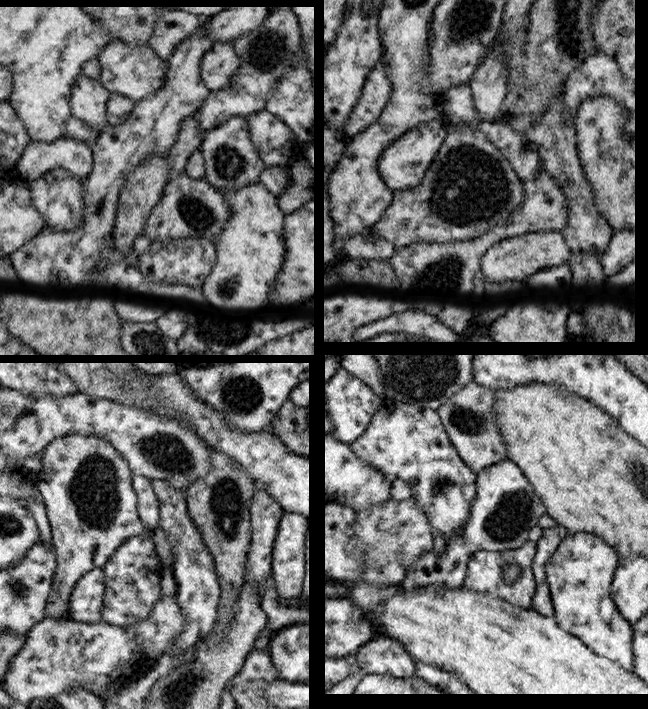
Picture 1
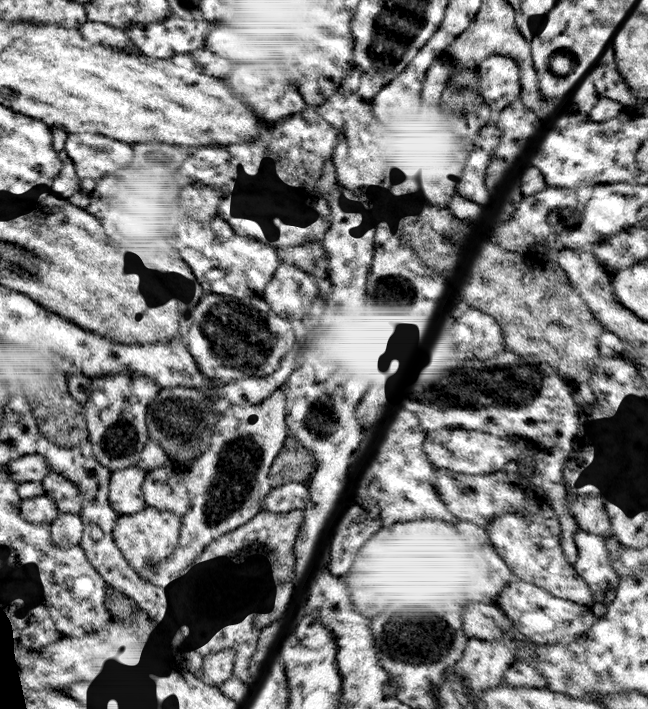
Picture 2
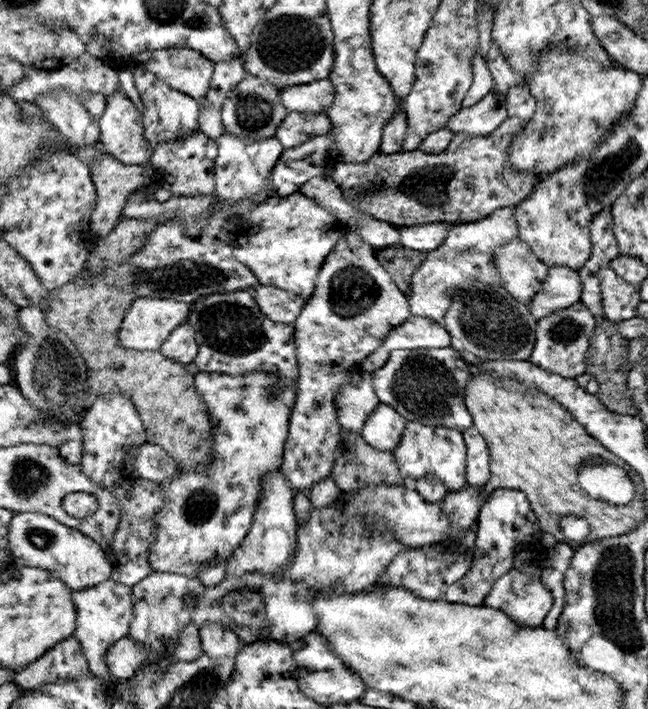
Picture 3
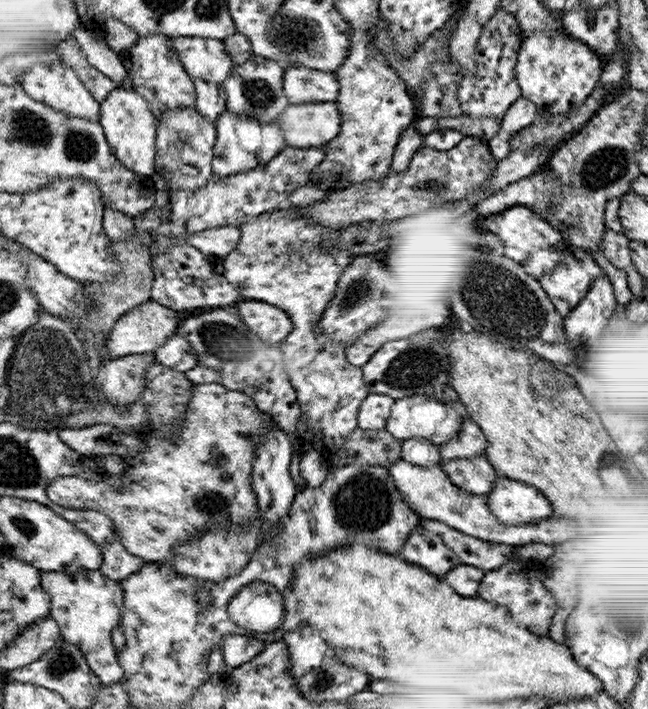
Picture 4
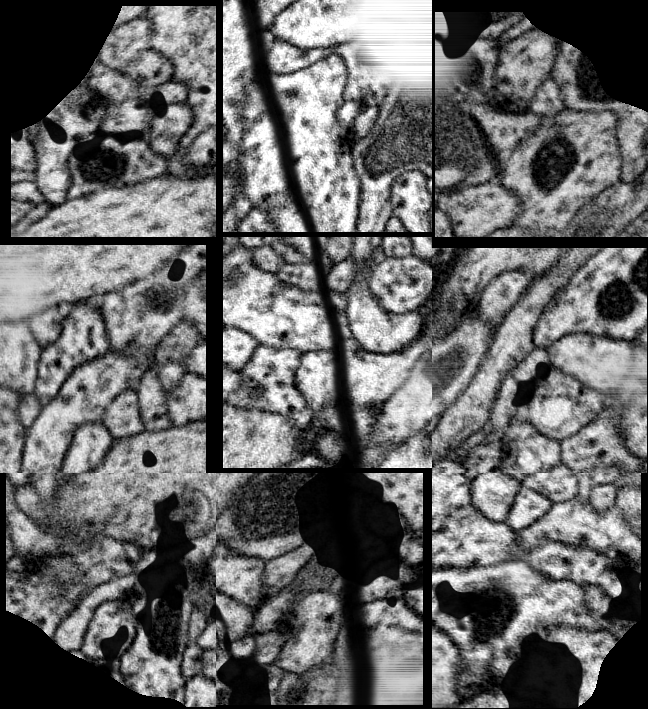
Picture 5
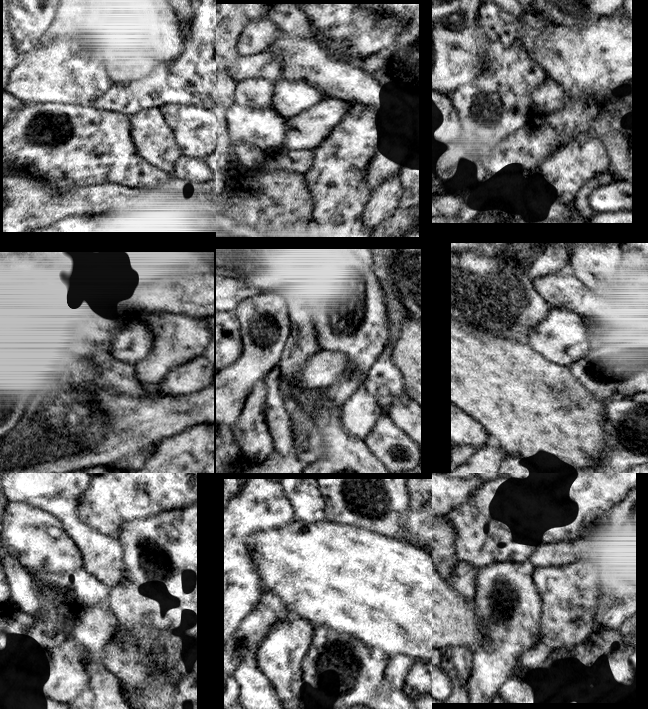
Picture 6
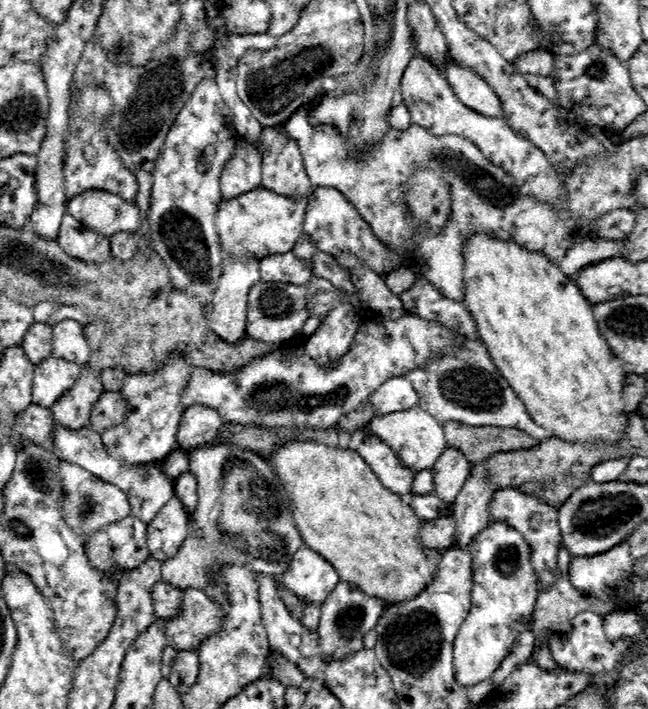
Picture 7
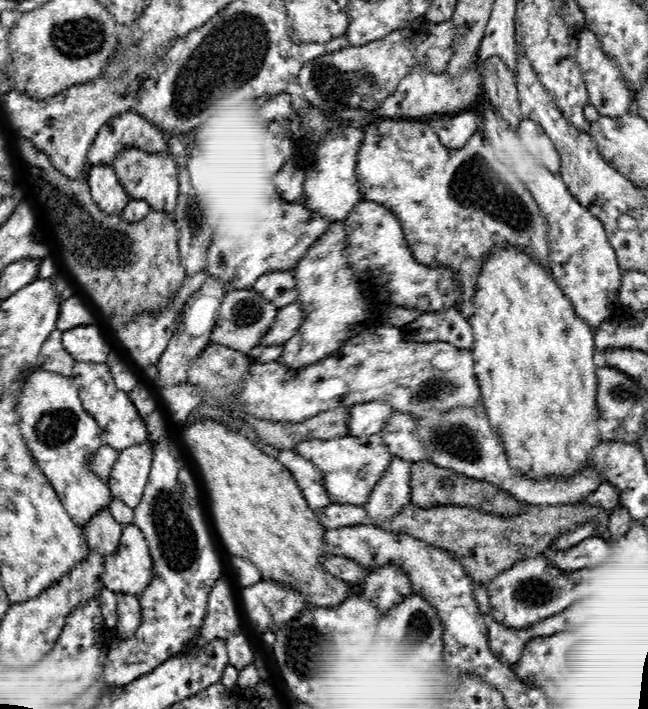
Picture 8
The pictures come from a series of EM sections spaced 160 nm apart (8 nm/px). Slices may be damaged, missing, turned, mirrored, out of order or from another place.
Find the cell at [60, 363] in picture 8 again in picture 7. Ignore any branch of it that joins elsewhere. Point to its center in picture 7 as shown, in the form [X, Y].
[36, 424]

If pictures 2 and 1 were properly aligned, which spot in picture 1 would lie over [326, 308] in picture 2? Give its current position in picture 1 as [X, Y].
[330, 376]

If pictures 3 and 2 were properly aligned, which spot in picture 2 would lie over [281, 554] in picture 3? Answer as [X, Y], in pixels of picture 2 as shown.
[344, 172]

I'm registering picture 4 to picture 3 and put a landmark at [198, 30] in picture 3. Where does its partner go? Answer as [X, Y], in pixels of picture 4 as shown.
[193, 16]

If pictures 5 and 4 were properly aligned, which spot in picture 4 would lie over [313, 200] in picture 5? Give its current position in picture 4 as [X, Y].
[214, 443]

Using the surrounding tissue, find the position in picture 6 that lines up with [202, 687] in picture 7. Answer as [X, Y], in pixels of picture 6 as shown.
[623, 211]

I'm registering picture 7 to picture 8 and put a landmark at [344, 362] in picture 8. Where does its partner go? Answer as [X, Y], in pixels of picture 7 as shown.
[363, 347]

